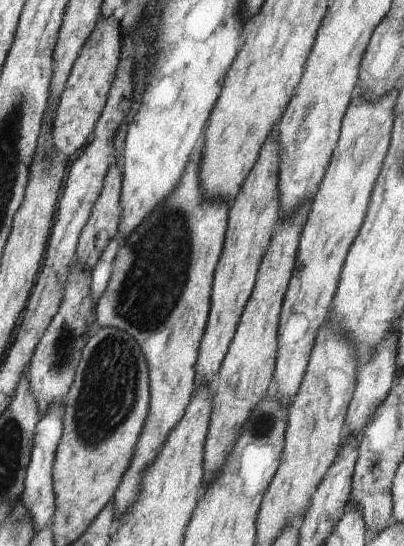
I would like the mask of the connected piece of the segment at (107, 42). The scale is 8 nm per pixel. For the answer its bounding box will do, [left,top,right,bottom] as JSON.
[52,17,123,157]

